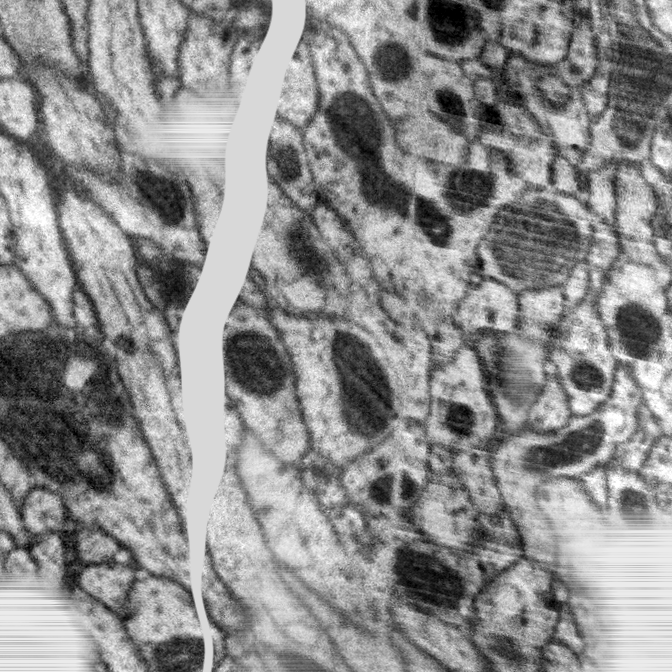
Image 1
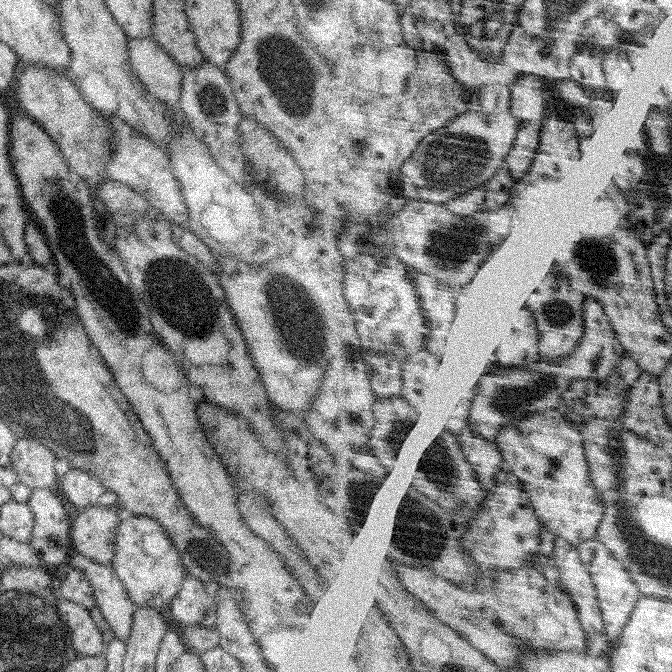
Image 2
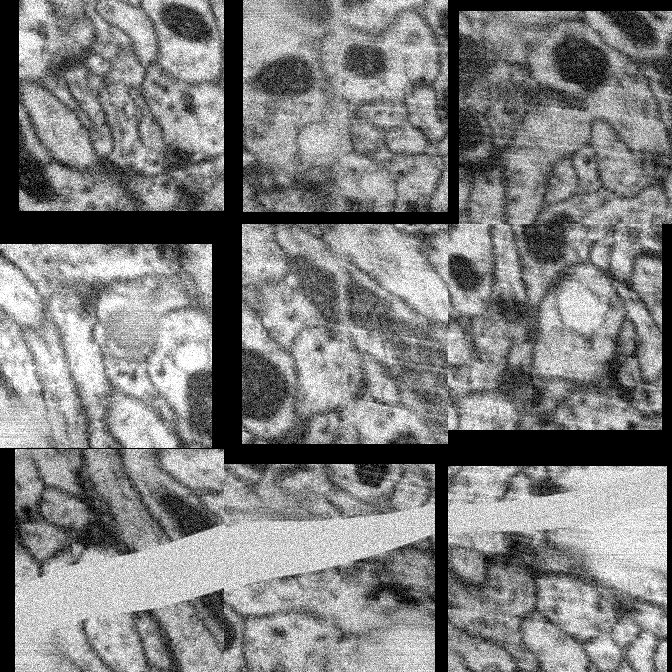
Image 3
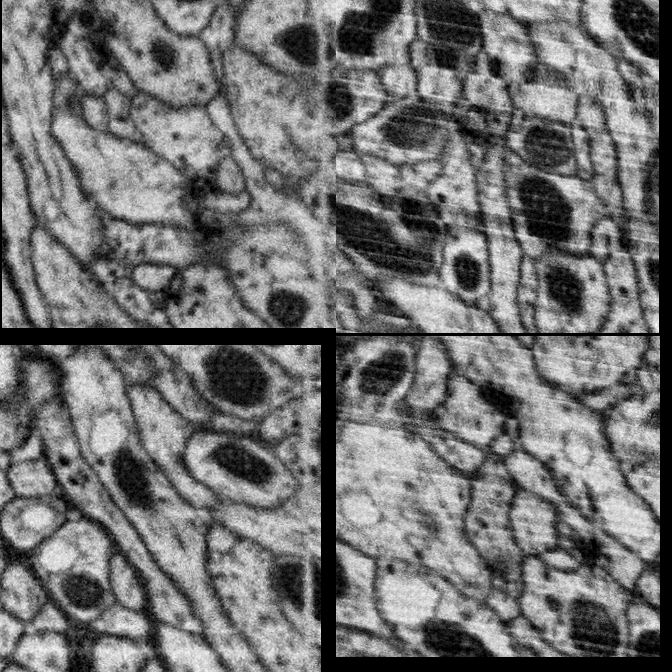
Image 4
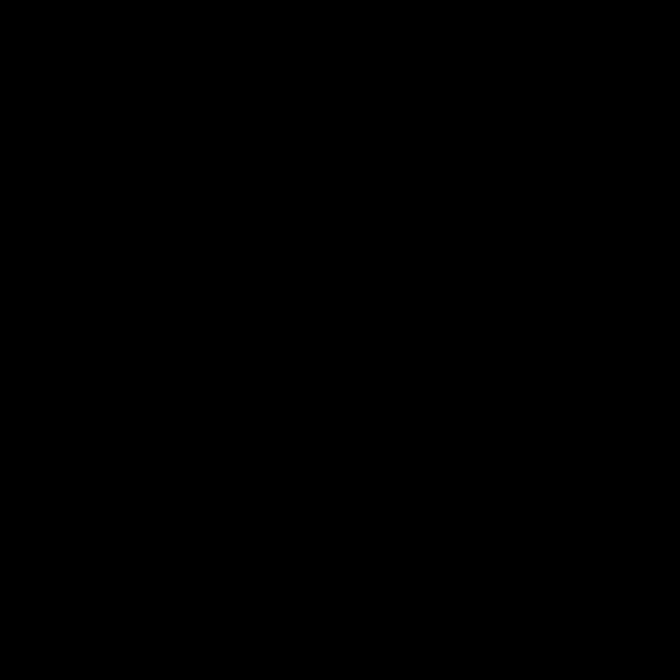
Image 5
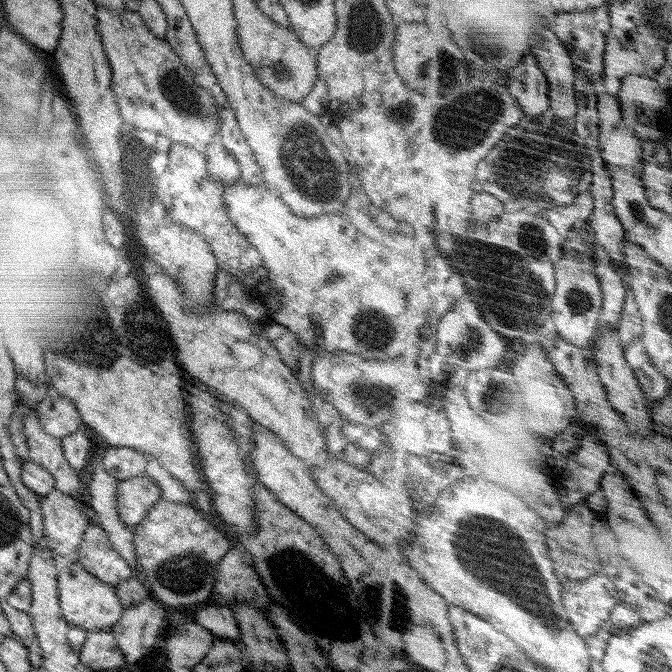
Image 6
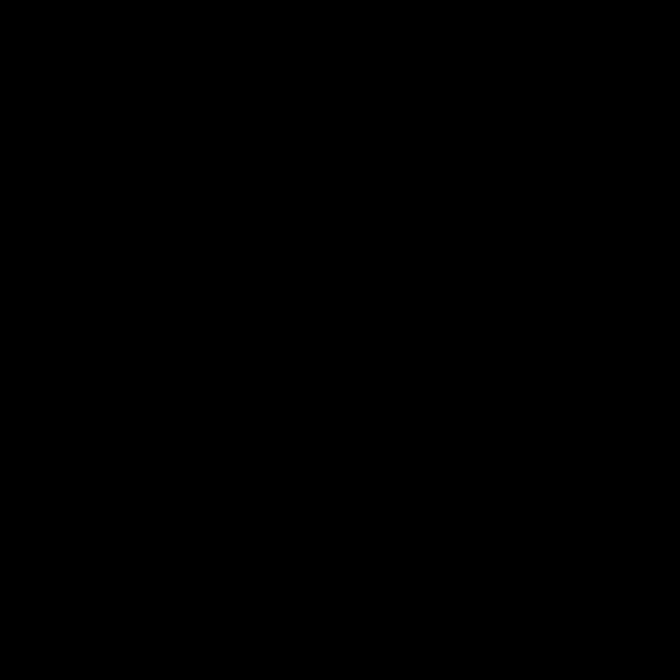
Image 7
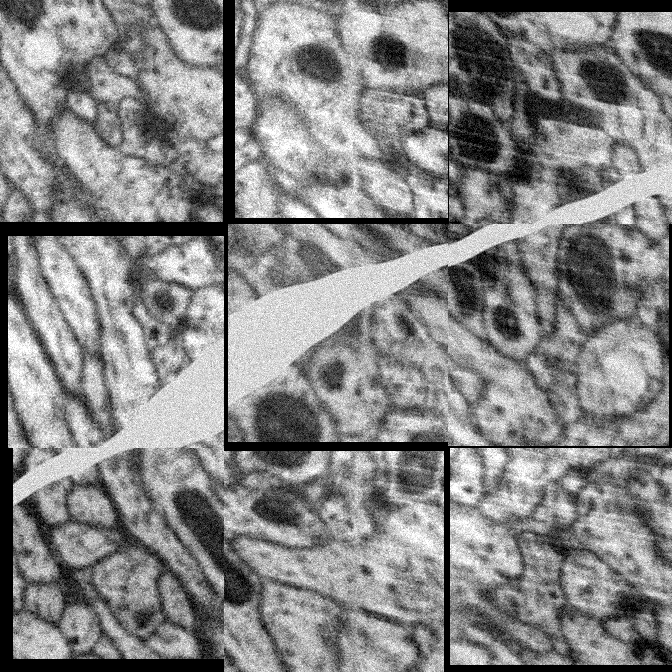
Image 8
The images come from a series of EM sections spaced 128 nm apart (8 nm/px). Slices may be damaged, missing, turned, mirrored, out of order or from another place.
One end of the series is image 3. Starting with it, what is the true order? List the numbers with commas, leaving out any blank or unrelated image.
3, 8, 4, 6, 1, 2

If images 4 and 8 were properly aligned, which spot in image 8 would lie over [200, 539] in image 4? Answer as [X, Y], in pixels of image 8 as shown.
[246, 583]

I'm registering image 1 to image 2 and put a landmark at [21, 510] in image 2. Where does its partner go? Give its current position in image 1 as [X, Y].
[35, 557]

